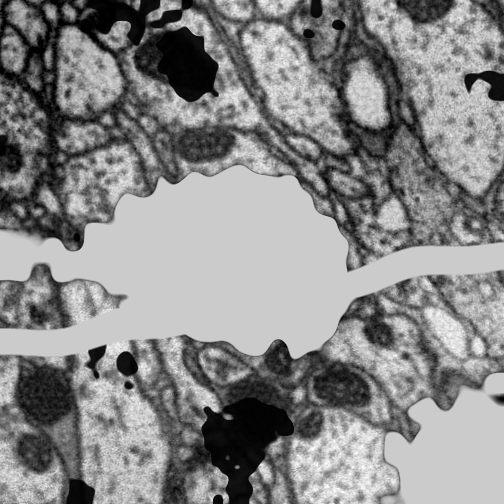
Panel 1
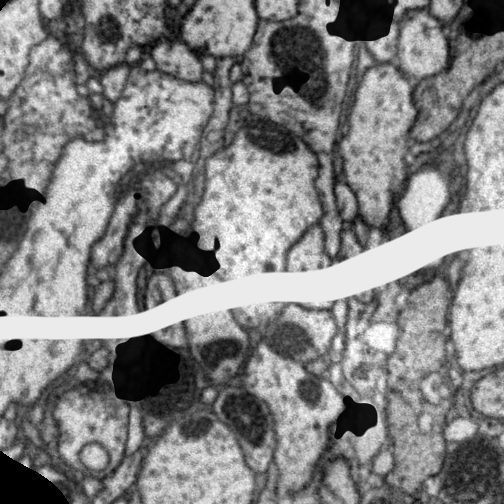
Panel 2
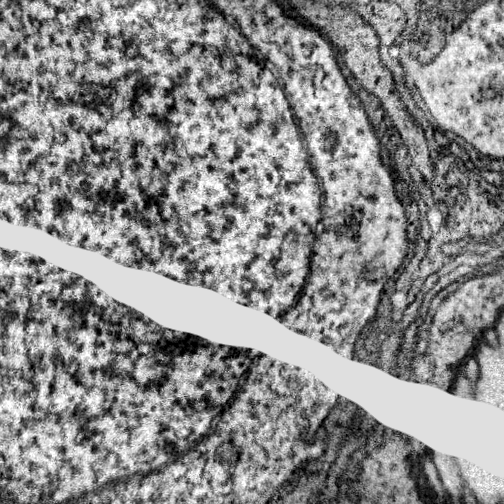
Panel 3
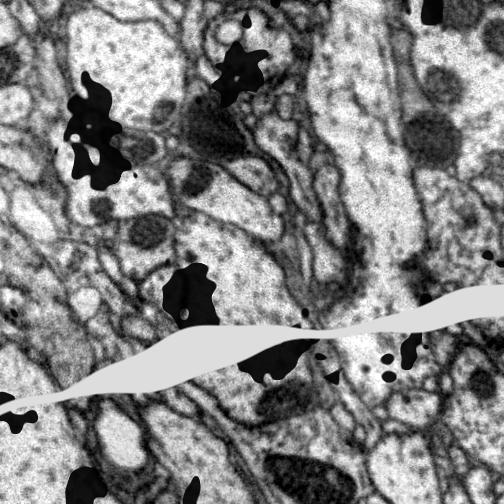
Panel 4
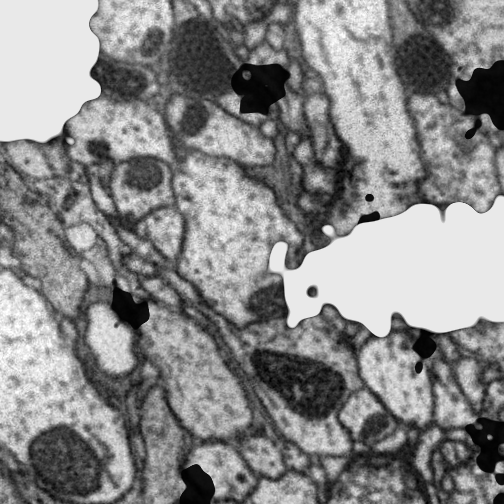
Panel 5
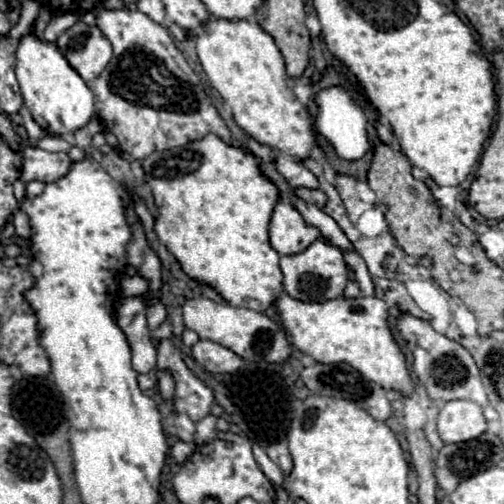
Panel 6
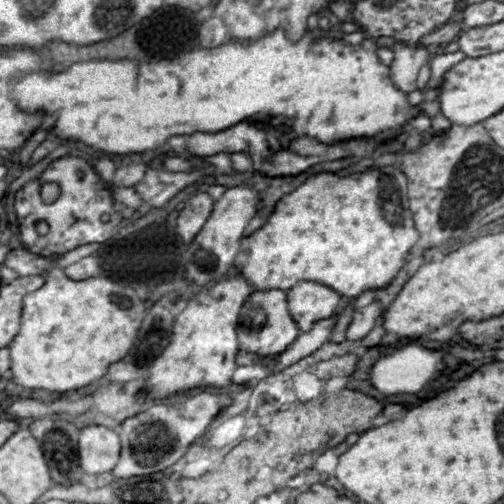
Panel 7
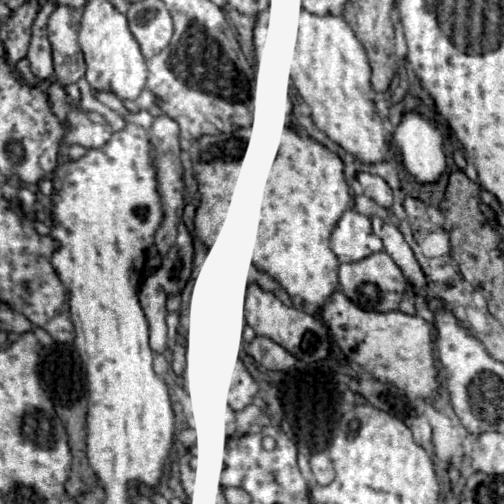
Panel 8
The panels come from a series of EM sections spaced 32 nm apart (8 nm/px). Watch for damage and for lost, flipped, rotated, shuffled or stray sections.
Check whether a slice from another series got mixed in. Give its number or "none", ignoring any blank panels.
3

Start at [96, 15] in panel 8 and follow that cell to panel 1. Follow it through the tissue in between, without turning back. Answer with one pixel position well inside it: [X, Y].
[88, 80]

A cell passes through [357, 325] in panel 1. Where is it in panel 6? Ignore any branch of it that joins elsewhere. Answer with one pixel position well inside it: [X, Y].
[352, 330]

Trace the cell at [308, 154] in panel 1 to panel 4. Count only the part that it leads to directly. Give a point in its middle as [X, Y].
[183, 405]

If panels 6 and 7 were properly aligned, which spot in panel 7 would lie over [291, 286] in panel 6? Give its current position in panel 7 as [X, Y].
[254, 298]

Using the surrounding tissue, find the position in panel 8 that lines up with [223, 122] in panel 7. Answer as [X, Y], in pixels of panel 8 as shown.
[138, 317]

